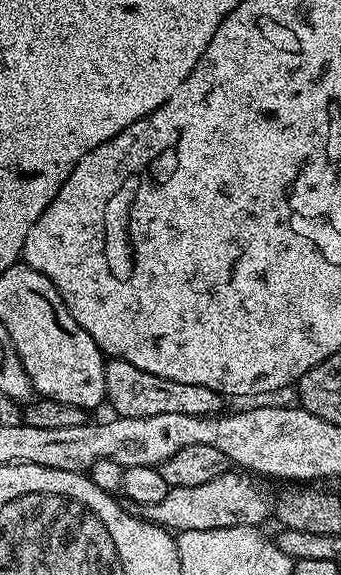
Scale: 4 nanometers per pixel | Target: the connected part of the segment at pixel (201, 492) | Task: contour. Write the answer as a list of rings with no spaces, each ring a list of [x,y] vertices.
[[[229,469],[219,478],[199,486],[171,488],[159,503],[140,504],[135,506],[134,511],[142,520],[161,525],[174,533],[232,526],[258,527],[265,521],[269,511],[271,514],[272,507],[271,504],[269,507],[263,491],[252,480],[251,476],[243,472]]]

